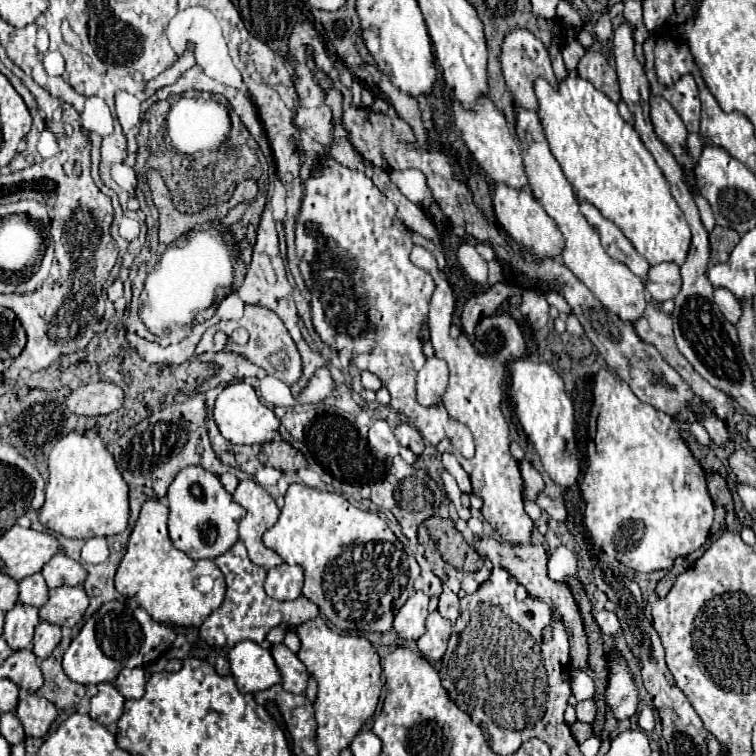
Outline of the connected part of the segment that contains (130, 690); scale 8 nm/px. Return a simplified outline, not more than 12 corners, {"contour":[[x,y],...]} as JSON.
{"contour":[[124,668],[116,688],[124,698],[142,698],[146,674],[142,668]]}

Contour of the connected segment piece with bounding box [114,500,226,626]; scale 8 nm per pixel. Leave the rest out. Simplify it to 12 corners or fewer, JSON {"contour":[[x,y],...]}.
{"contour":[[148,500],[116,590],[162,624],[200,626],[226,596],[212,560],[168,536]]}

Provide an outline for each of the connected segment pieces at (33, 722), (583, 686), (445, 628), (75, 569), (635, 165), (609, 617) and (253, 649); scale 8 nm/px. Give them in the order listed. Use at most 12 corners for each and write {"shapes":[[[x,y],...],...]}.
{"shapes":[[[32,692],[16,714],[26,736],[46,736],[58,710]],[[572,670],[570,686],[576,700],[594,696],[588,672]],[[432,612],[418,650],[428,660],[440,660],[452,624]],[[58,552],[42,568],[50,588],[86,580],[80,562]],[[582,78],[534,90],[576,198],[650,266],[690,226],[616,104]],[[600,610],[594,614],[604,636],[620,632],[614,612]],[[240,642],[228,658],[242,694],[282,680],[270,650]]]}

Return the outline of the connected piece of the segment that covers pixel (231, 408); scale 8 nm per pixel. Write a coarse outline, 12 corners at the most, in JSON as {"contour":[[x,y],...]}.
{"contour":[[246,382],[216,398],[214,418],[232,444],[278,438],[280,420]]}

